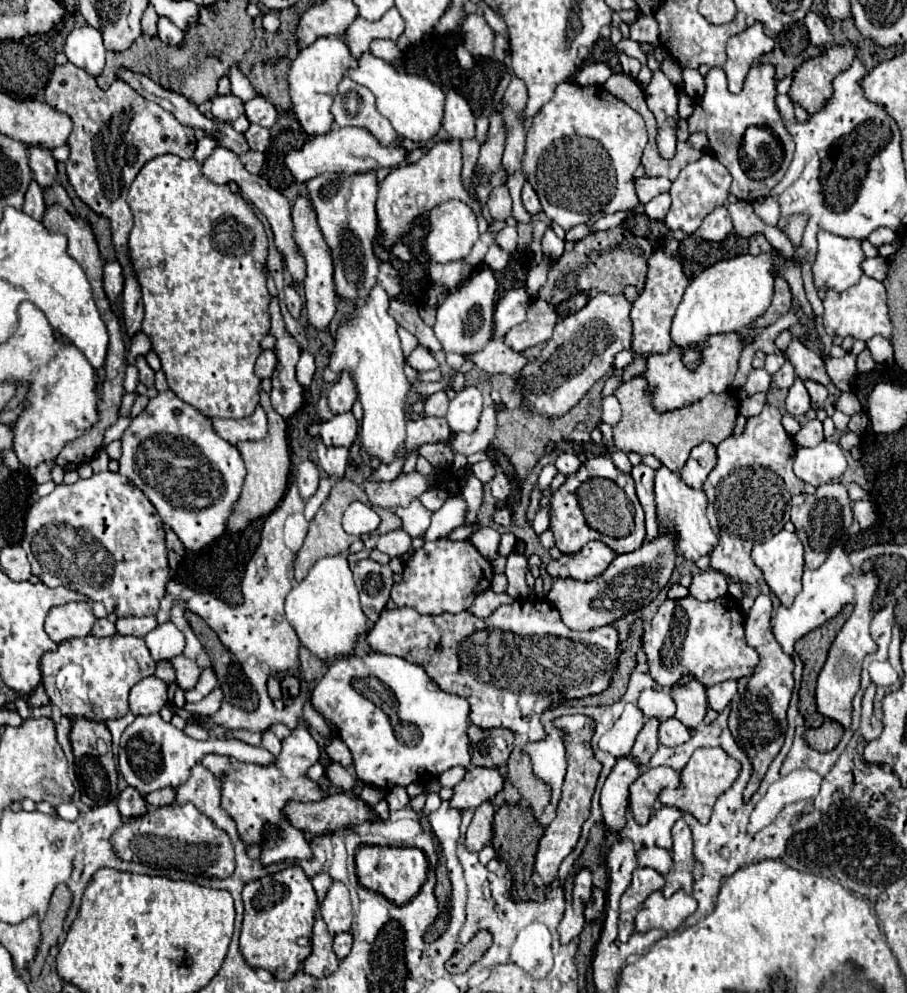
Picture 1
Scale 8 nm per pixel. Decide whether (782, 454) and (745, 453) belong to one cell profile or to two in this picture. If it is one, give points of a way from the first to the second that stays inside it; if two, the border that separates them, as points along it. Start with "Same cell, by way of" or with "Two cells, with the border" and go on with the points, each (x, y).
Same cell, by way of (764, 455)

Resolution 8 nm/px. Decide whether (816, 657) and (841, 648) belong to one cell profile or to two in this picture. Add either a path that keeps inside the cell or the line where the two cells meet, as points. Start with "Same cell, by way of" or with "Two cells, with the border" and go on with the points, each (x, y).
Two cells, with the border (825, 718), (818, 712), (817, 705), (815, 705), (815, 685), (826, 663), (834, 638), (836, 638), (838, 632), (854, 611), (853, 603)

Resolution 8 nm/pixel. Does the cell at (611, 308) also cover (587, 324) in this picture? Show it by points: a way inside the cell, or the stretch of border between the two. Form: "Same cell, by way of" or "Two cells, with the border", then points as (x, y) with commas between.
Same cell, by way of (597, 316)

